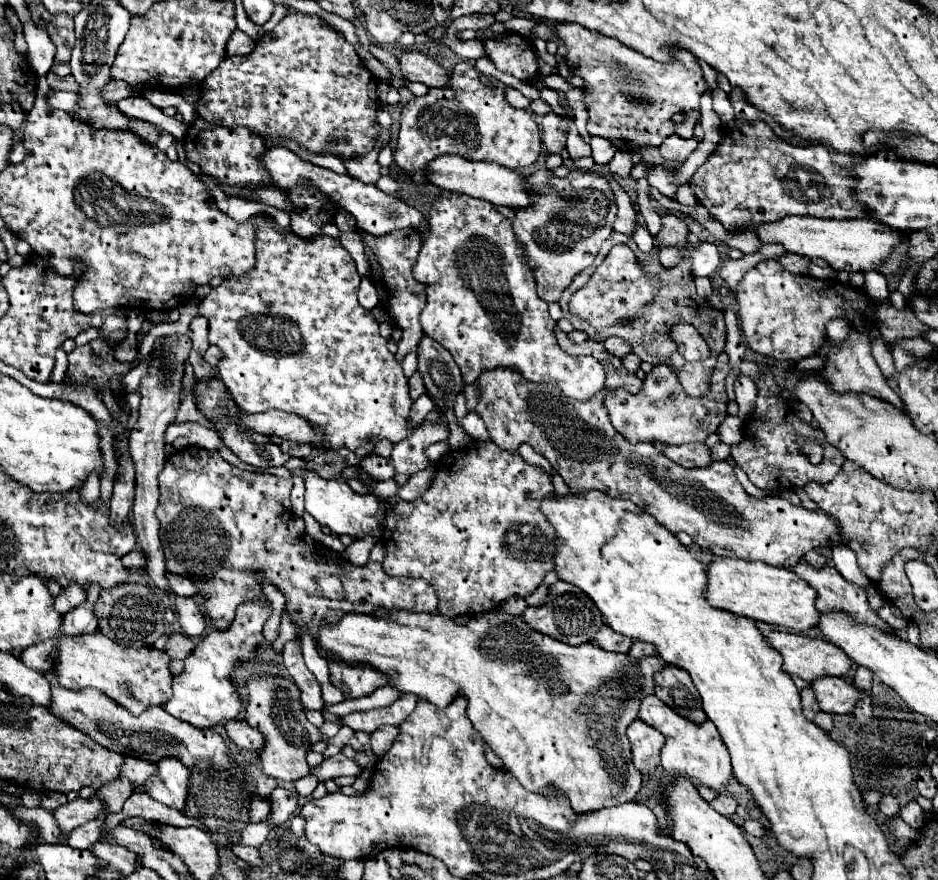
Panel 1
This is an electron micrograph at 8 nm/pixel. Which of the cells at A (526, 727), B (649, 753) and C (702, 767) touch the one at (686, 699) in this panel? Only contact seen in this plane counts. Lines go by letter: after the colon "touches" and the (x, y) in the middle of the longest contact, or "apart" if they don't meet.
A: touches (652, 677)
B: apart
C: touches (676, 711)

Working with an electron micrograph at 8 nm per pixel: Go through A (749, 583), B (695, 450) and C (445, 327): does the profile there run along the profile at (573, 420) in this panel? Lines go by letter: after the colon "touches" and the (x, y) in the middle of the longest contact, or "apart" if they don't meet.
A: touches (754, 560)
B: touches (682, 465)
C: touches (554, 383)

